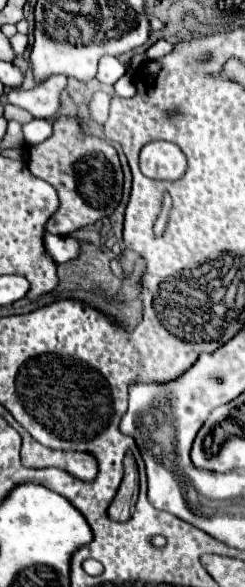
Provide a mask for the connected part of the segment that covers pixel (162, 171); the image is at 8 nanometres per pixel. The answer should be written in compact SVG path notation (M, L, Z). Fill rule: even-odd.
M152 141L140 153L140 171L152 179L178 179L186 171L186 157L174 143Z

